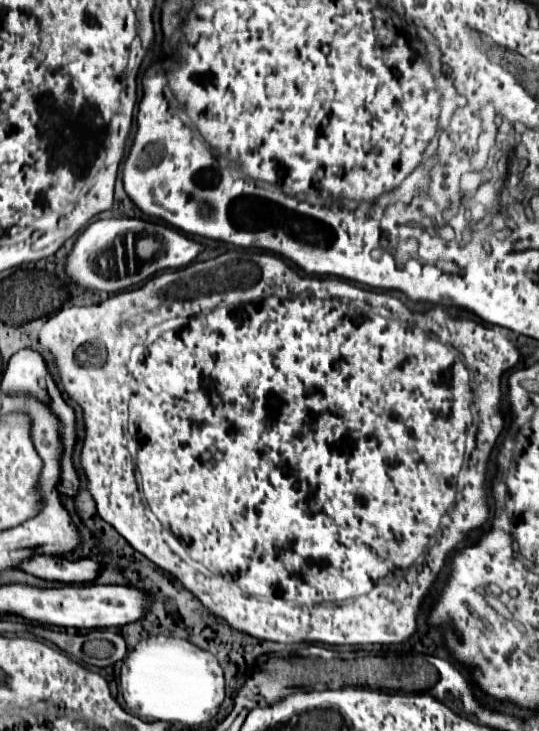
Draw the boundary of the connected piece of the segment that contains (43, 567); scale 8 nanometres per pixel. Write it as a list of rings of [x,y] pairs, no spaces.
[[[32,557],[30,561],[24,561],[22,571],[36,575],[40,579],[48,581],[60,581],[60,583],[92,583],[100,571],[102,565],[96,559],[58,559],[58,557]]]

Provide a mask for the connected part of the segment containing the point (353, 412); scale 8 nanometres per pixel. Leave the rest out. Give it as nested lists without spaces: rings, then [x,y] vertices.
[[[226,251],[224,255],[210,259],[210,261],[194,261],[188,267],[176,269],[176,271],[164,271],[154,275],[146,285],[124,291],[118,295],[112,295],[100,305],[92,307],[68,307],[52,315],[46,325],[40,331],[40,343],[46,345],[52,355],[56,357],[60,379],[66,389],[66,393],[80,403],[84,411],[84,423],[86,423],[86,439],[82,447],[82,467],[88,477],[88,491],[92,493],[100,517],[110,523],[138,553],[148,557],[152,563],[156,563],[160,569],[172,573],[190,593],[194,593],[206,611],[210,615],[222,617],[228,621],[228,625],[236,631],[248,633],[256,639],[268,639],[278,643],[324,643],[324,645],[370,645],[370,643],[402,643],[410,635],[416,633],[416,615],[420,609],[422,599],[430,591],[430,587],[436,581],[436,575],[444,567],[449,556],[454,552],[458,543],[463,543],[471,533],[478,533],[490,521],[487,500],[488,485],[485,481],[488,455],[504,427],[502,417],[498,415],[500,405],[500,377],[504,371],[512,369],[518,359],[518,347],[502,333],[500,327],[494,325],[480,325],[469,317],[451,317],[441,306],[433,306],[425,311],[418,312],[408,308],[401,299],[396,299],[387,291],[366,291],[358,289],[356,285],[350,285],[348,281],[340,279],[310,279],[294,273],[282,259],[268,255],[268,253],[242,253],[242,251]]]

